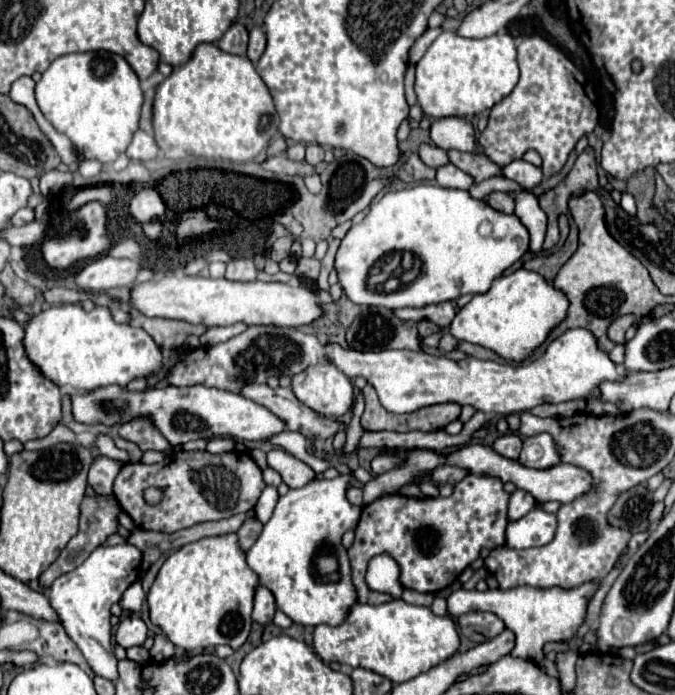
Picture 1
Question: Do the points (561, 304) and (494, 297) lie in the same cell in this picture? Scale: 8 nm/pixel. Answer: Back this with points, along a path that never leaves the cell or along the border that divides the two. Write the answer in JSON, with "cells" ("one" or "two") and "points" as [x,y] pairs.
{"cells":"one","points":[[540,302],[507,315]]}

